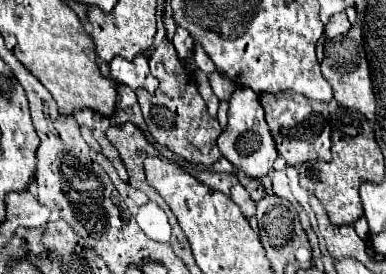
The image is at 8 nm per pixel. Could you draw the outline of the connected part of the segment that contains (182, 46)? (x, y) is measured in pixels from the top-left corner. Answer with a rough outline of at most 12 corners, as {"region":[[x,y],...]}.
{"region":[[176,28],[172,44],[182,62],[194,58],[194,40],[184,28]]}

